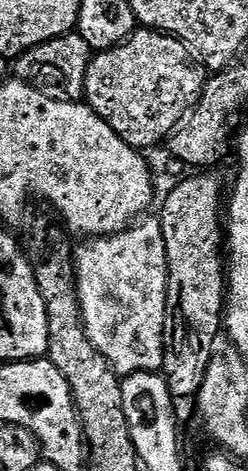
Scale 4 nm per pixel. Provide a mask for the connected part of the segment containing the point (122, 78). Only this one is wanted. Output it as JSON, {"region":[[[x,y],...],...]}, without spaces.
{"region":[[[138,29],[124,43],[111,47],[109,51],[93,54],[90,65],[86,69],[86,85],[84,99],[88,106],[122,137],[131,147],[145,149],[156,147],[165,142],[168,136],[184,122],[186,116],[200,100],[204,92],[206,71],[201,60],[189,51],[181,39],[166,35],[162,31]]]}

